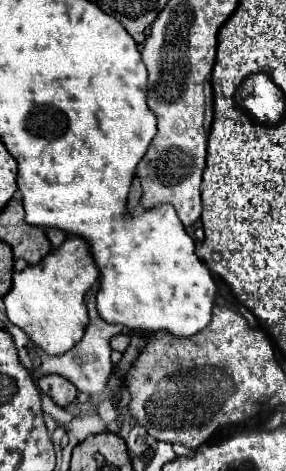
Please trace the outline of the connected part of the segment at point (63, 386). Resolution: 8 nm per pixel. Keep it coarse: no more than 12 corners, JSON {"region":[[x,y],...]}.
{"region":[[40,377],[38,387],[60,407],[68,407],[78,389],[66,377]]}

